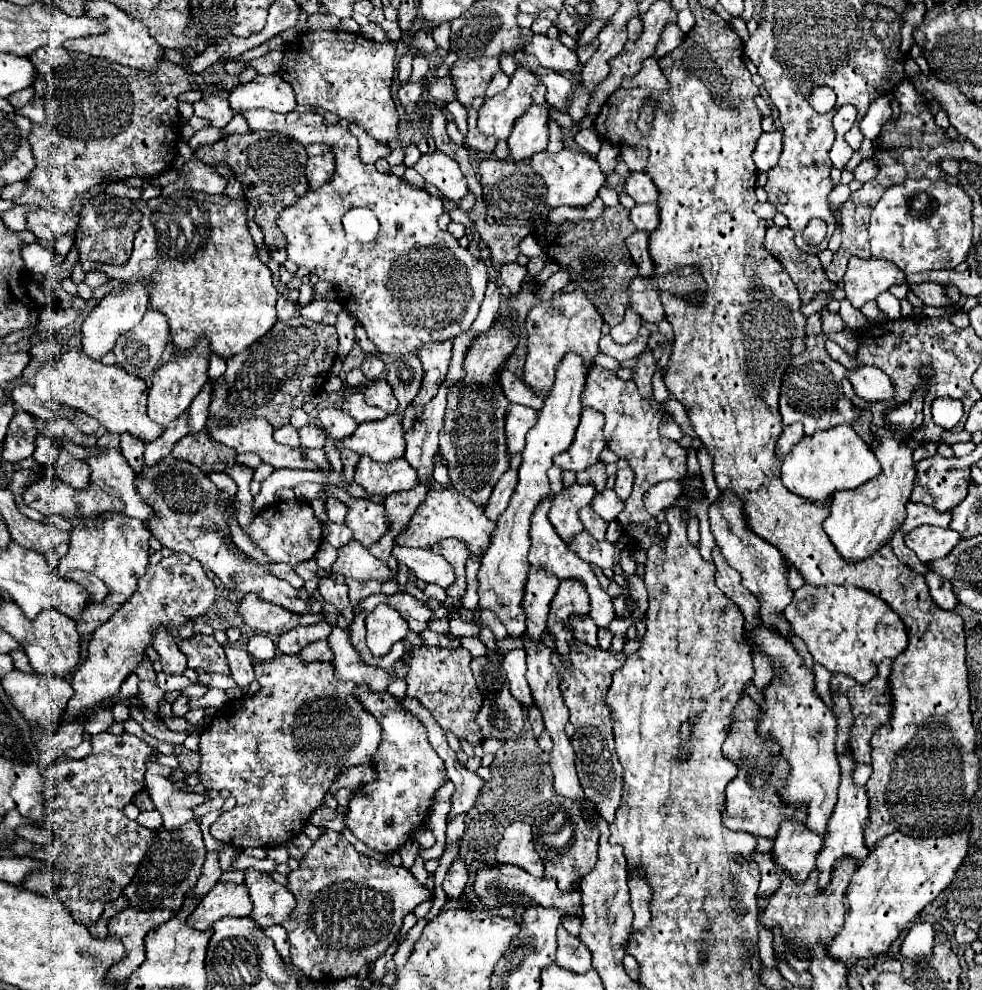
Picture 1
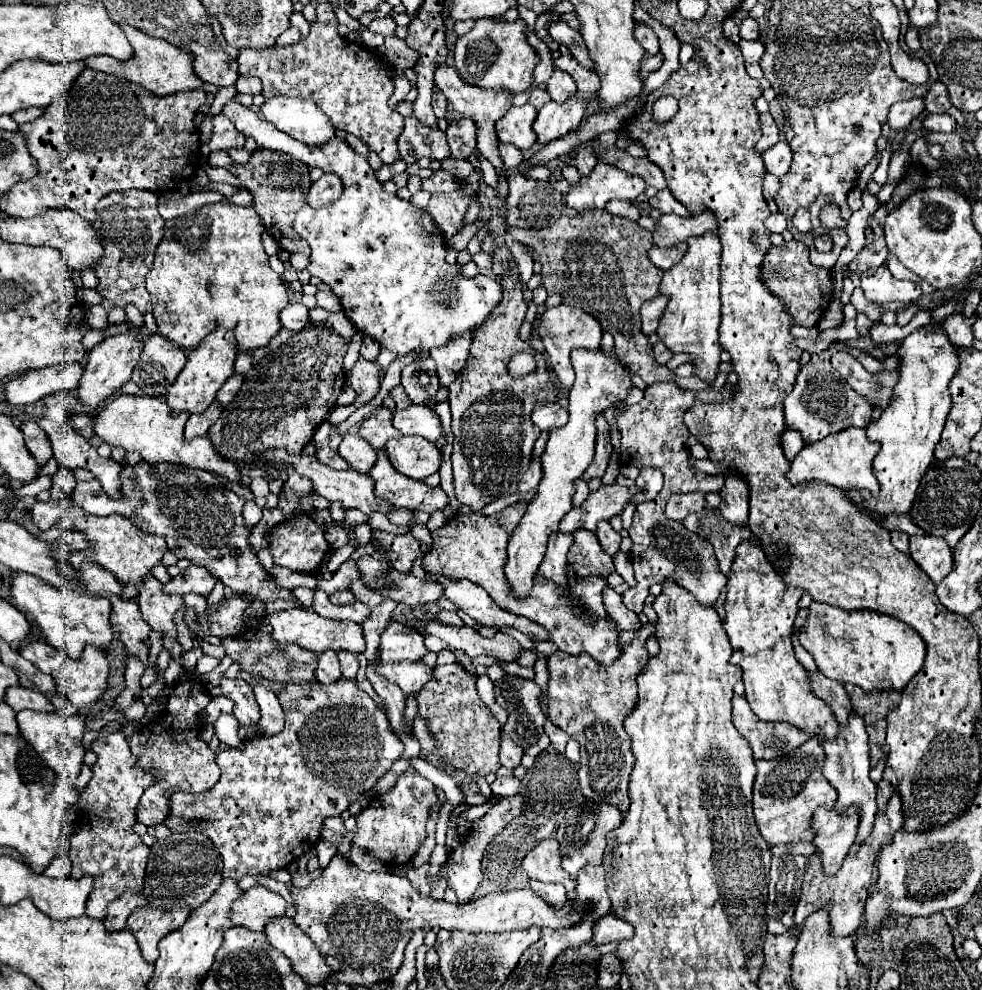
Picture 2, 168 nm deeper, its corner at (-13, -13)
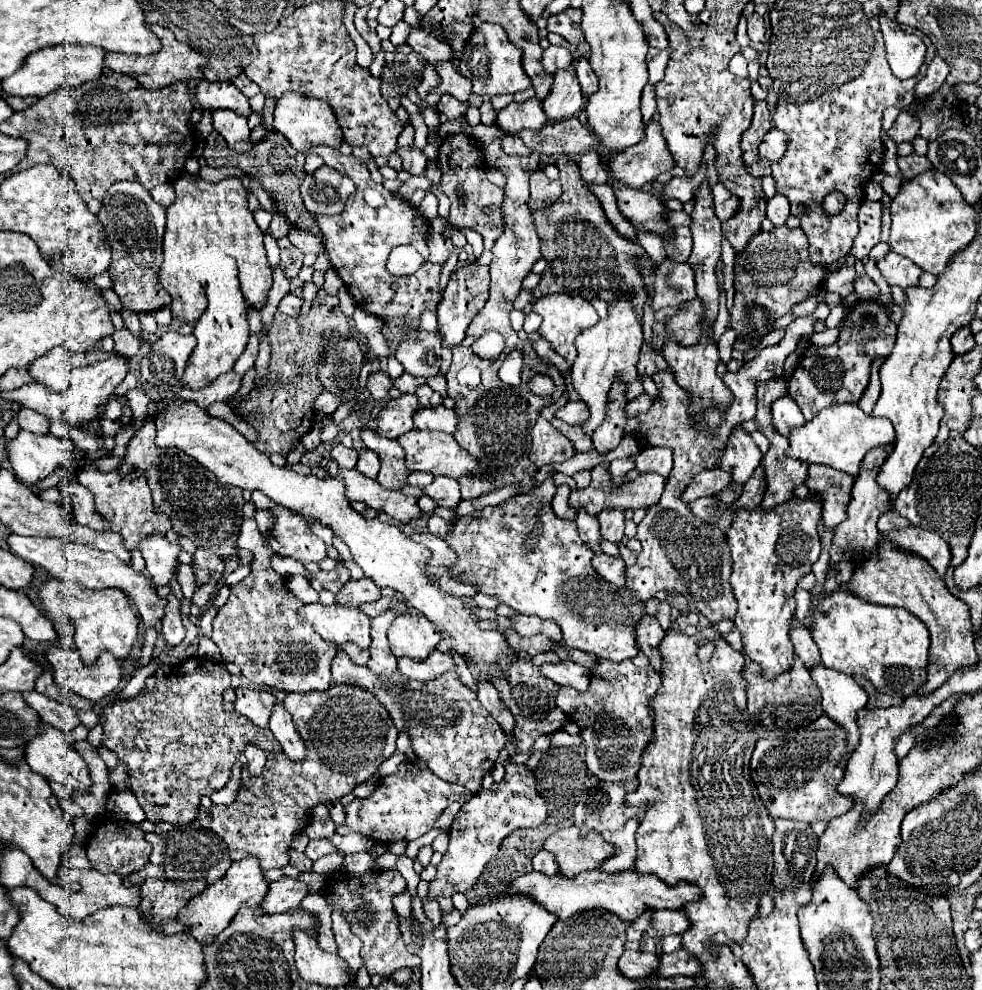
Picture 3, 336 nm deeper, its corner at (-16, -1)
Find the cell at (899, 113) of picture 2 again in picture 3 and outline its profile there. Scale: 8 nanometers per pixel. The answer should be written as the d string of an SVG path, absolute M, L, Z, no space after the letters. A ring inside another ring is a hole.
M936 55L932 59L932 63L928 65L926 77L916 85L916 97L924 97L924 95L932 95L934 91L940 89L940 85L946 81L950 73L948 63L944 63L944 59L940 59L940 55Z

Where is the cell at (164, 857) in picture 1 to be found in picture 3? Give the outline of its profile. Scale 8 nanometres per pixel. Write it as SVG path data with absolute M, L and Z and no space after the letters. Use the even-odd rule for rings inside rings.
M178 825L170 833L164 833L164 835L150 833L150 835L146 835L146 841L152 843L150 861L156 865L162 865L166 871L166 877L172 881L176 881L176 879L182 879L182 881L204 879L206 883L214 883L232 865L226 843L216 833L196 827L196 825L186 825L186 827Z

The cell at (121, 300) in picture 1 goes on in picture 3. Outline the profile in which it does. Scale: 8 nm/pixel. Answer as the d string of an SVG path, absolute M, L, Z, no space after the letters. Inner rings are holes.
M116 353L110 359L96 363L92 367L76 367L72 371L70 387L64 393L64 397L66 397L66 409L64 409L66 421L72 423L74 427L86 427L88 423L92 423L100 413L98 407L108 401L112 389L126 377L126 373L128 373L128 361Z

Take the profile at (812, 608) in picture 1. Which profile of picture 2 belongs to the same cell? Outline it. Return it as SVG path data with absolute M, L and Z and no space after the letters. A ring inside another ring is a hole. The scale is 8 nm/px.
M817 601L809 605L799 643L813 655L825 677L859 685L867 693L875 689L903 689L925 661L925 643L913 627L877 611L845 611Z

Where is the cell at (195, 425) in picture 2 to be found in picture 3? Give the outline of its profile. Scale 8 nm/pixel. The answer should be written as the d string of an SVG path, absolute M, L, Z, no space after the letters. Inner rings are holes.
M228 371L224 375L218 375L212 383L208 383L208 387L202 387L200 391L192 391L192 389L182 389L180 395L186 395L188 401L194 401L198 407L208 407L216 401L226 401L230 399L230 395L234 395L242 385L242 375L238 375L236 371Z

